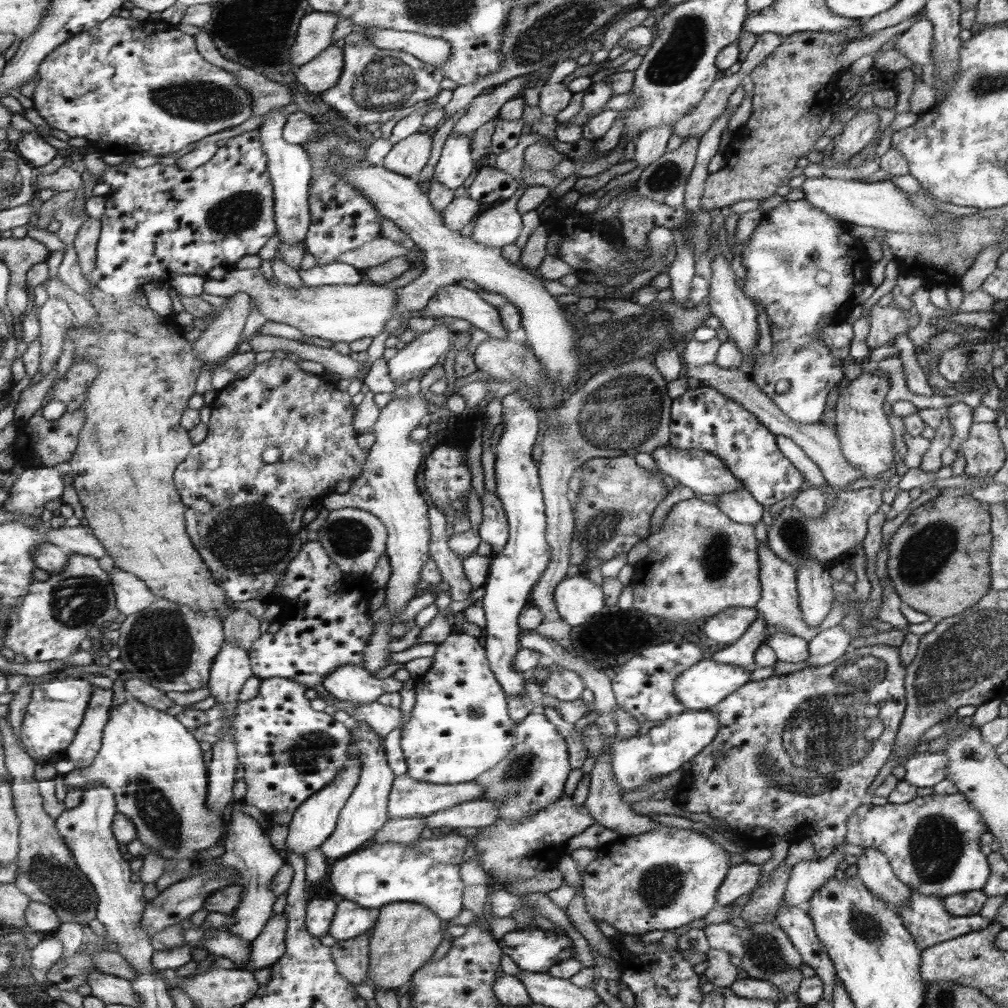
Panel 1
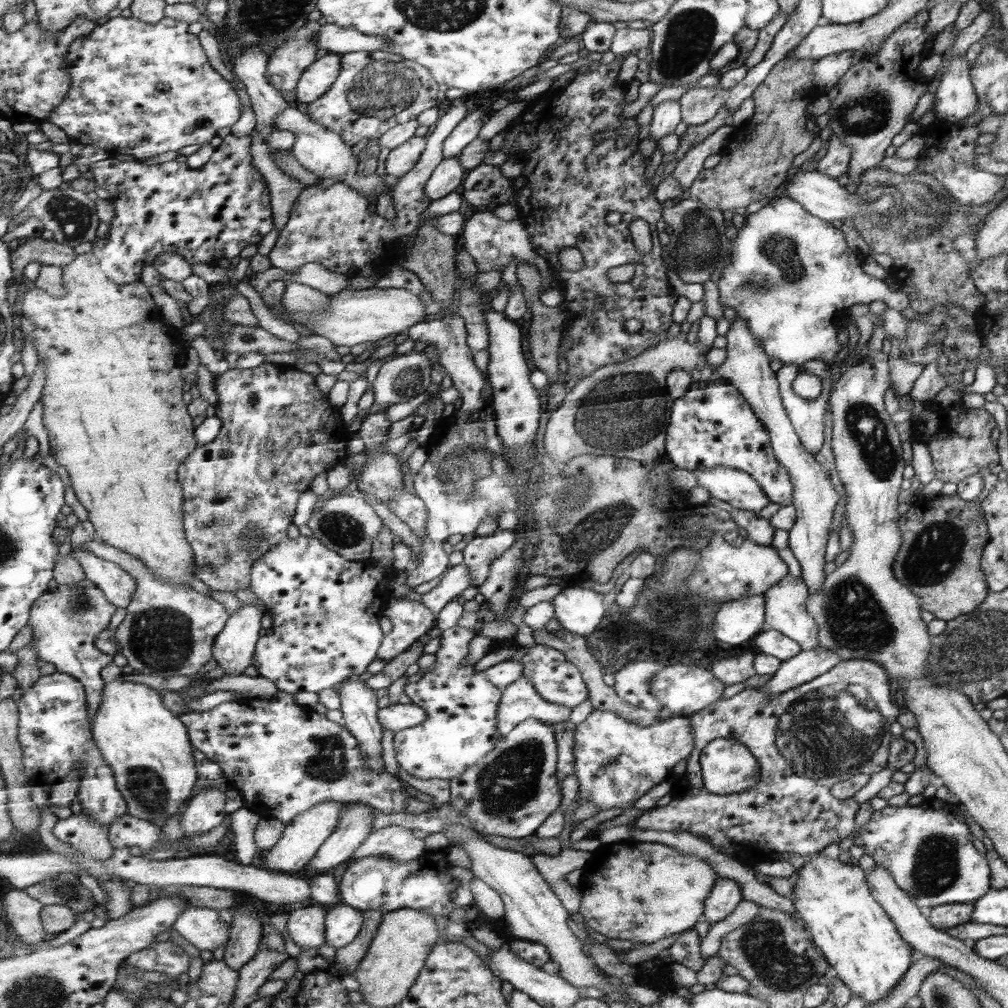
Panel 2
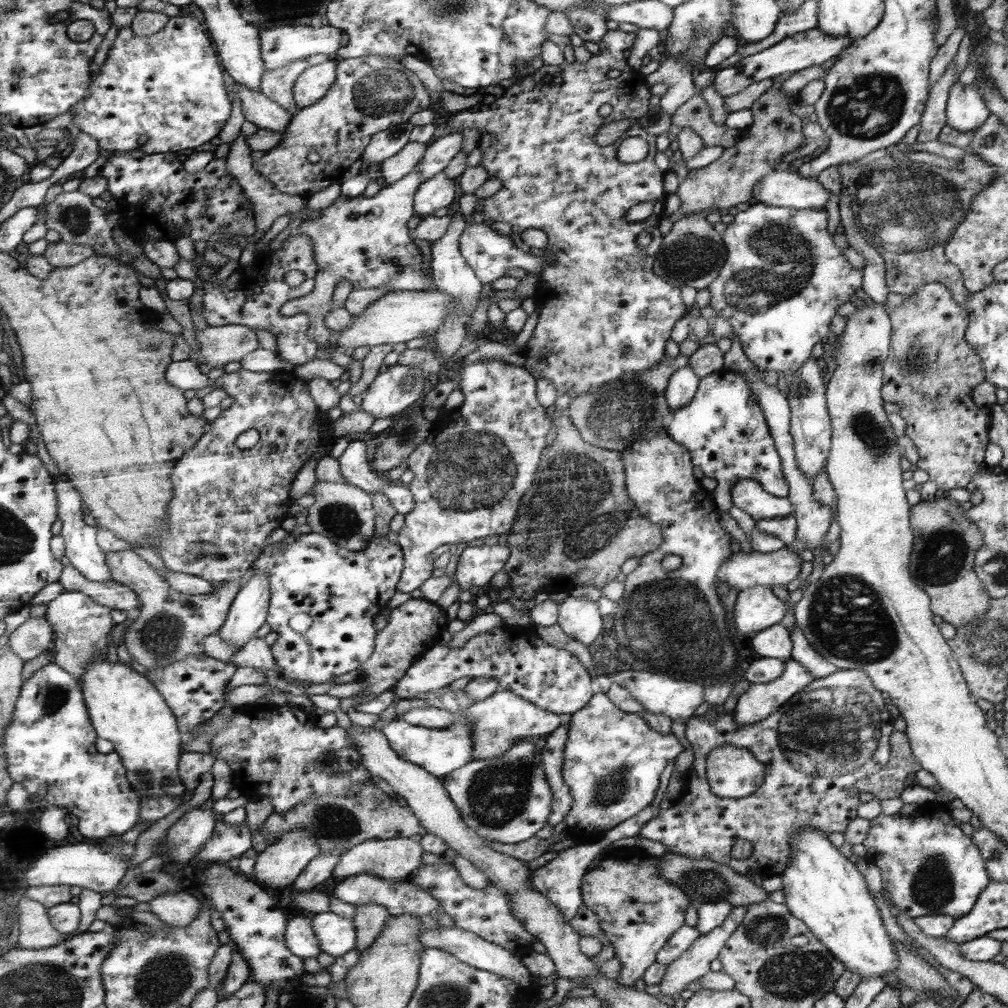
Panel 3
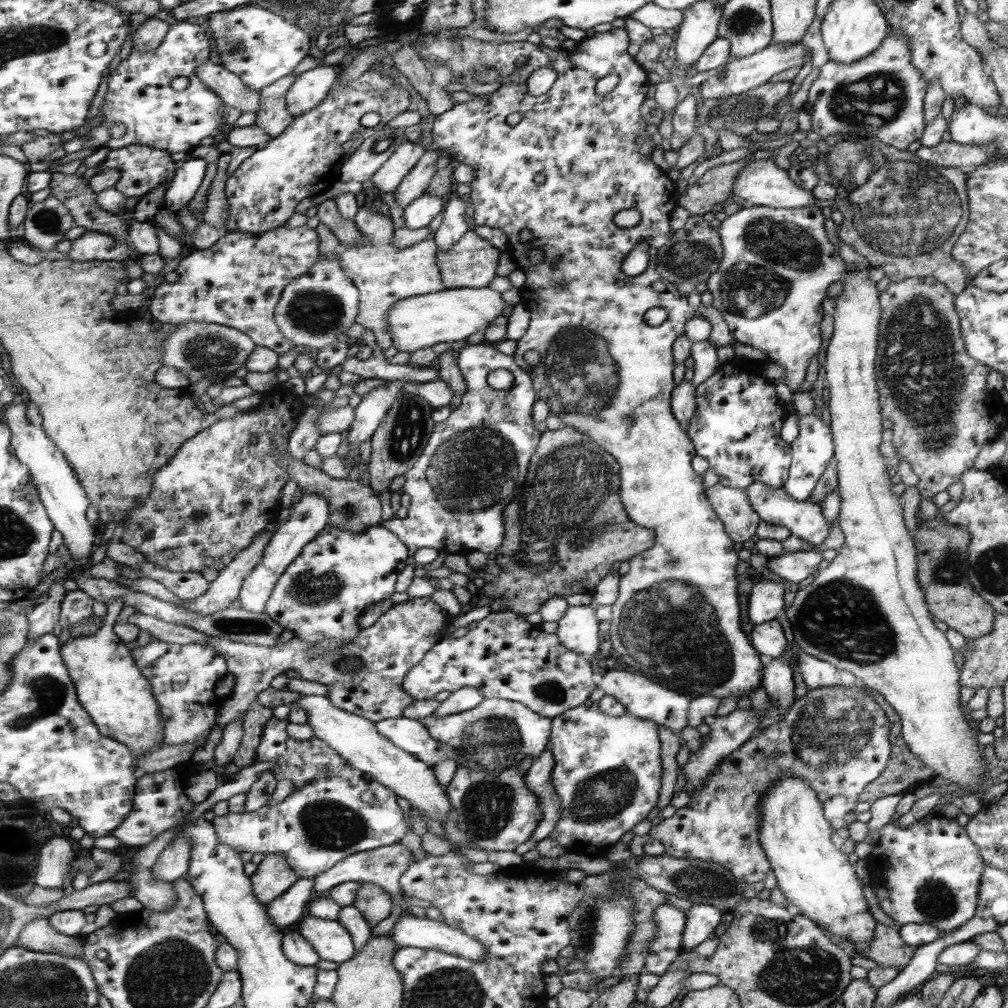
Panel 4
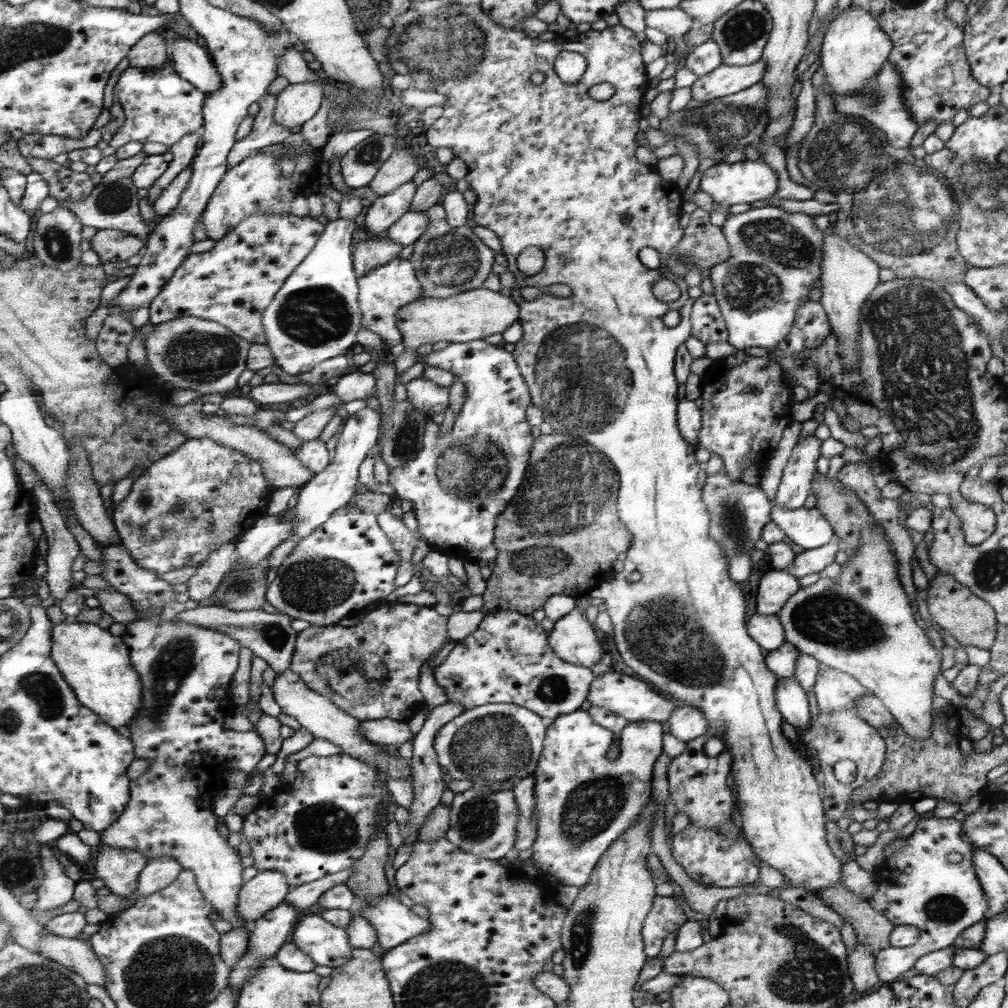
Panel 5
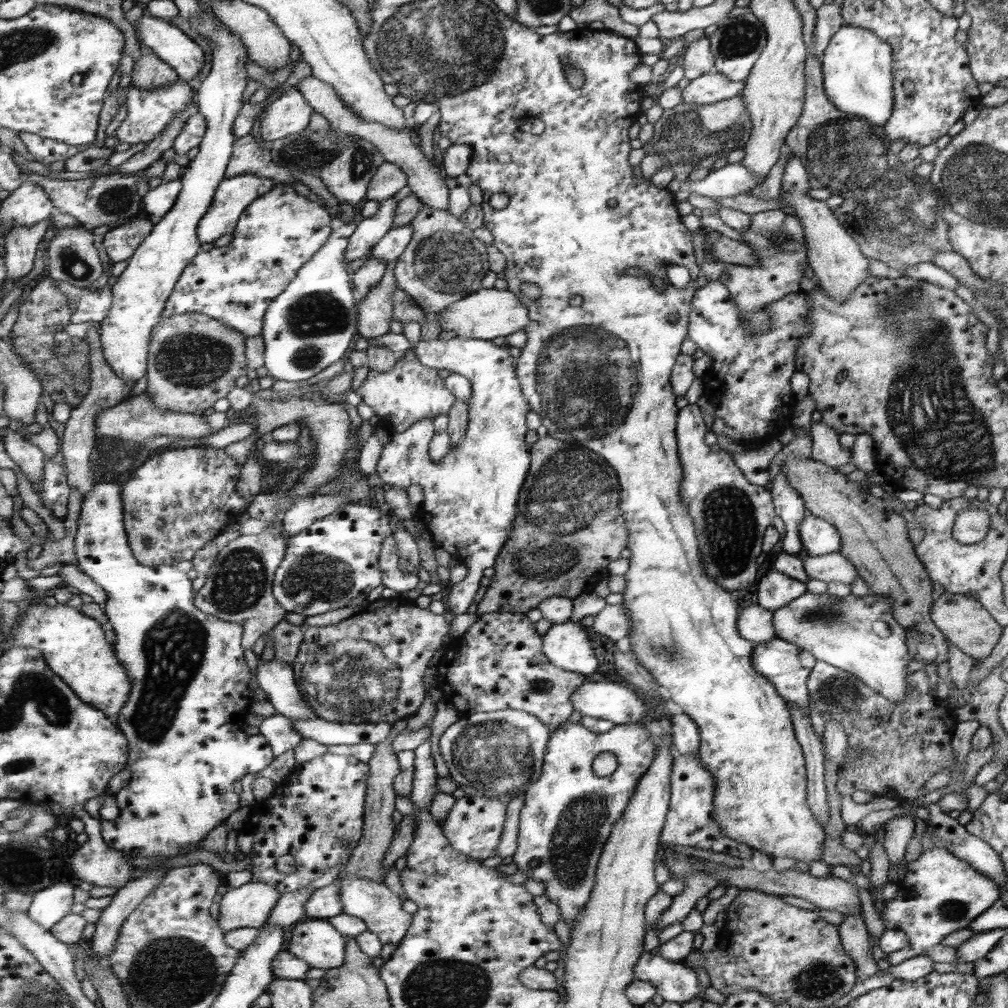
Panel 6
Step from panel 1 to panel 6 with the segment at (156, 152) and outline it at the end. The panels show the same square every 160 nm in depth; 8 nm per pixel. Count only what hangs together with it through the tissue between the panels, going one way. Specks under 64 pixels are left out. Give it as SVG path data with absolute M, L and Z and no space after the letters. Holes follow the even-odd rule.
M181 80L173 82L173 85L166 85L161 89L152 89L151 91L138 88L132 84L128 85L127 88L127 116L116 128L115 137L120 143L126 142L126 144L131 145L138 144L138 142L149 143L154 138L161 136L169 128L169 125L173 124L175 117L193 103L196 93L192 87Z

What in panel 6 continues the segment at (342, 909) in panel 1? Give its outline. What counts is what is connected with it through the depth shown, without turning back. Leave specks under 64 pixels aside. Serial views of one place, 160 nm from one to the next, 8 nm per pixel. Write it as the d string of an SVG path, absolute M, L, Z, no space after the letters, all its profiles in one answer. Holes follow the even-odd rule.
M304 919L294 925L287 951L305 960L311 968L337 969L345 964L348 938L326 919Z

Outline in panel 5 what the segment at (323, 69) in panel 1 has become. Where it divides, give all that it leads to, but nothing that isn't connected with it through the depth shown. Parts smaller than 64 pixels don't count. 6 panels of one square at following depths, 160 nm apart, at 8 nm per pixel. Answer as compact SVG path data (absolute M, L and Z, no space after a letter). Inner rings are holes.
M318 81L292 83L275 97L277 98L273 114L275 122L295 131L322 108L325 84Z

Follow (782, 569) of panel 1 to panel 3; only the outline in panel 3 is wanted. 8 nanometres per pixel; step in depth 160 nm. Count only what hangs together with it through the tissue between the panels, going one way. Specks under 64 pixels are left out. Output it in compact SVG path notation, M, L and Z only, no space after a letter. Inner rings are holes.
M794 625L790 631L793 642L791 659L800 662L812 674L812 680L826 678L836 672L837 667L825 660L804 636L801 626Z

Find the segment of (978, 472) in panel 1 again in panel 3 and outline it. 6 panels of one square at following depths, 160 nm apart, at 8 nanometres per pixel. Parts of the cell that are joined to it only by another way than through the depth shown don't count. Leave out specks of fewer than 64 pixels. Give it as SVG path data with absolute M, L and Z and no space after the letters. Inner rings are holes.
M927 282L917 288L912 296L906 296L902 305L894 307L889 311L891 321L891 343L888 356L883 364L883 385L881 388L881 397L885 402L894 402L900 404L902 409L898 413L906 422L904 434L909 436L918 449L920 456L916 467L924 470L929 474L929 480L936 482L942 490L950 491L953 488L968 487L970 480L974 474L985 467L984 452L989 442L989 426L990 426L990 406L979 406L972 401L972 390L981 382L985 381L981 358L976 354L973 346L964 338L966 328L968 327L967 312L957 302L954 302L952 293L939 282Z

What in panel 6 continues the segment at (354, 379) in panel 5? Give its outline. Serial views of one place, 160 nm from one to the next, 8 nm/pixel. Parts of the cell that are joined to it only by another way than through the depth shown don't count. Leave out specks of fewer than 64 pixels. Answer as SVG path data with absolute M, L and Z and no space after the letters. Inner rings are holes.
M405 351L399 361L388 372L370 370L363 384L355 390L362 397L362 402L374 409L382 424L393 433L409 429L415 422L436 418L448 414L456 396L444 384L438 370L421 363L413 352Z

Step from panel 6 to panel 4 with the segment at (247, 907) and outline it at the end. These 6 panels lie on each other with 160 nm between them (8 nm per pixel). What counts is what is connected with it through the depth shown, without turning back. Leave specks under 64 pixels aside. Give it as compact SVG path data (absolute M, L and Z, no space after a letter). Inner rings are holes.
M272 853L267 854L265 858L257 864L256 872L251 876L253 881L254 894L266 905L272 902L276 897L282 896L288 889L296 884L299 876L297 871L289 865L289 859L285 854Z

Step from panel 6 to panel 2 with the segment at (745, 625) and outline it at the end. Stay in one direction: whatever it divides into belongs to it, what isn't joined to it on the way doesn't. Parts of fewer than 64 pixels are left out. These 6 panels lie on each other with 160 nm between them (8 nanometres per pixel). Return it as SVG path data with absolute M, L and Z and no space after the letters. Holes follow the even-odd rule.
M765 628L752 638L756 652L770 654L781 662L793 658L801 651L801 646L777 630Z

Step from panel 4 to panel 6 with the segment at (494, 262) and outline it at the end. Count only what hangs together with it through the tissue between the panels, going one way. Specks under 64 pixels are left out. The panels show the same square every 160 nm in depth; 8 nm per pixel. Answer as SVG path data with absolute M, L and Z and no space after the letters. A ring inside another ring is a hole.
M424 205L410 226L414 232L412 241L392 270L399 288L410 294L427 316L440 314L440 311L448 308L453 302L458 302L481 289L481 280L489 271L487 245L474 237L473 231L467 228L464 221L447 210L440 211Z

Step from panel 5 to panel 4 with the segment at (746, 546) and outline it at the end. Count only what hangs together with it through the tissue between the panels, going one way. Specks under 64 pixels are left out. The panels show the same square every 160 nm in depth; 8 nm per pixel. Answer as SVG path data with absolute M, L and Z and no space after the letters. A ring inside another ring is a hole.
M717 483L708 493L709 502L734 542L746 542L756 534L761 517L749 502L748 490Z

